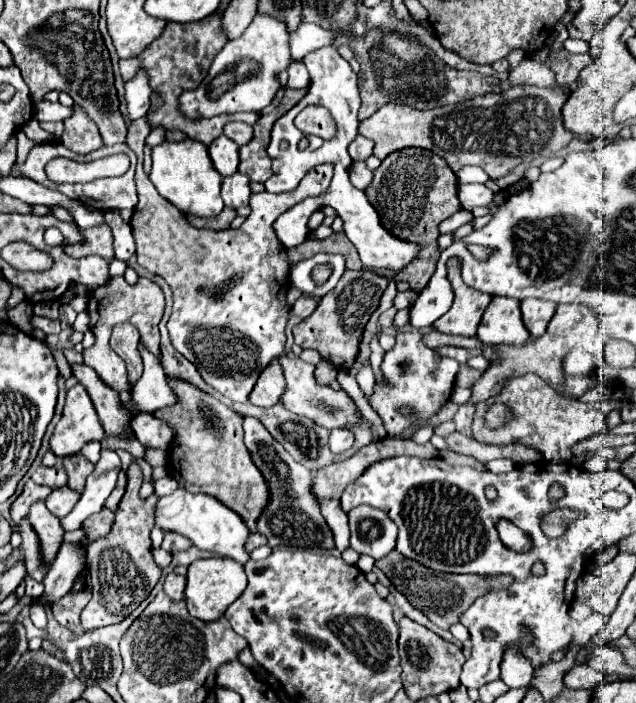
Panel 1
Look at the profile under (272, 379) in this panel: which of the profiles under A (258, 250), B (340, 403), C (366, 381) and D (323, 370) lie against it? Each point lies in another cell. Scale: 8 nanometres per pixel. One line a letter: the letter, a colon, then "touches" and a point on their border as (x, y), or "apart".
A: touches (258, 377)
B: touches (283, 377)
C: apart
D: apart

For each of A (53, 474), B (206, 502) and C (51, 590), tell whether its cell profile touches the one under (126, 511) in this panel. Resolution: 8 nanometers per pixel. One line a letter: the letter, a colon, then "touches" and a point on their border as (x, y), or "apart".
A: apart
B: touches (153, 524)
C: touches (85, 555)

